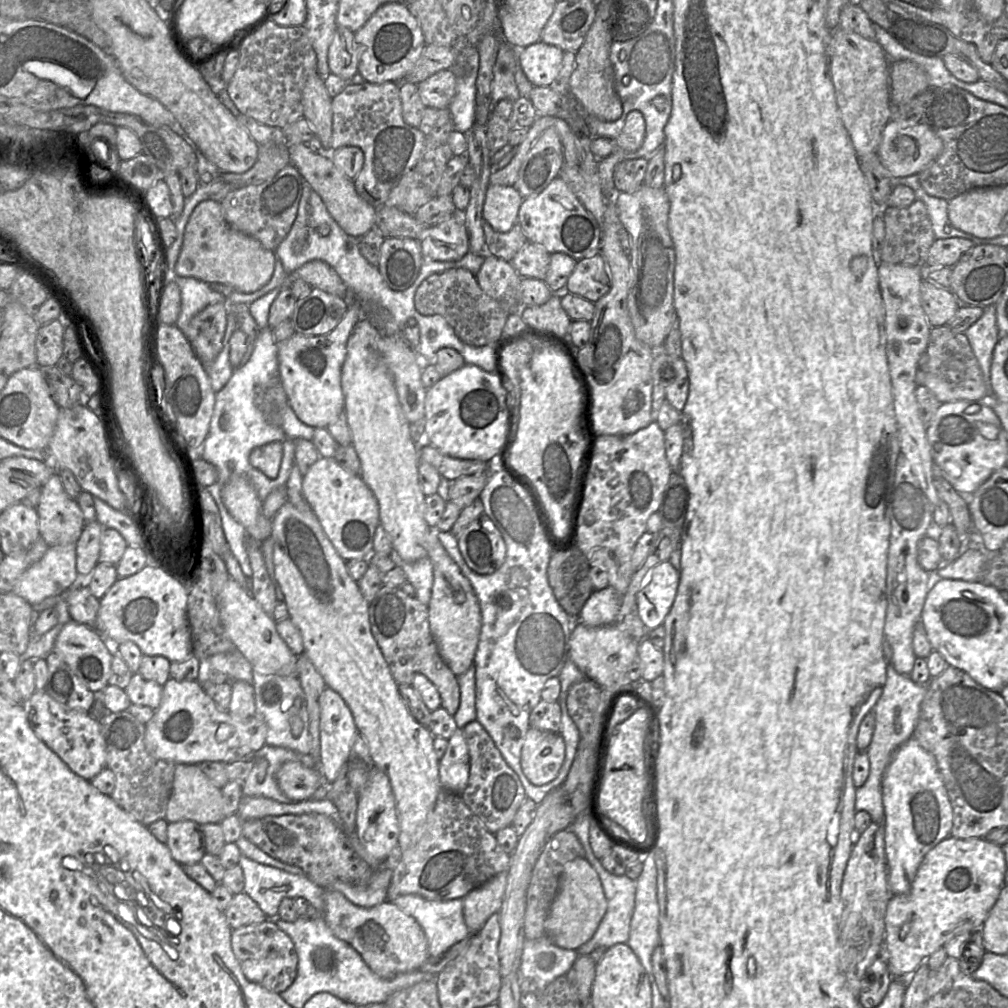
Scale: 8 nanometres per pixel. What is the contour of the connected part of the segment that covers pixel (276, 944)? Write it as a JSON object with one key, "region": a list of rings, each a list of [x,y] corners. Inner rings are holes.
{"region":[[[266,919],[260,923],[233,929],[231,942],[241,971],[249,981],[278,994],[294,982],[298,969],[298,953],[291,938],[274,920]]]}

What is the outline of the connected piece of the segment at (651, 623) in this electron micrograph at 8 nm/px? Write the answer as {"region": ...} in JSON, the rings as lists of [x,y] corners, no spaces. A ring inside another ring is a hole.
{"region":[[[670,561],[657,564],[644,587],[637,593],[639,616],[648,630],[663,626],[674,603],[680,573]]]}

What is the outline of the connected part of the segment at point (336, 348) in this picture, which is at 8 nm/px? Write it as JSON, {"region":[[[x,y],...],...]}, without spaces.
{"region":[[[354,300],[349,302],[343,319],[330,333],[307,336],[295,332],[290,338],[277,343],[280,380],[289,405],[304,424],[313,428],[327,428],[344,411],[341,369],[349,336],[364,316],[362,305]]]}

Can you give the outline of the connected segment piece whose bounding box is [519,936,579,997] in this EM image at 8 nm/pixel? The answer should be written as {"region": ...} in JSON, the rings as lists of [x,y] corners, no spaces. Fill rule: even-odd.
{"region":[[[547,936],[524,939],[519,974],[521,979],[535,981],[538,997],[550,982],[570,970],[578,955],[577,950],[561,948]]]}

